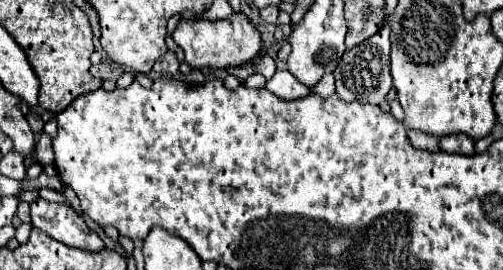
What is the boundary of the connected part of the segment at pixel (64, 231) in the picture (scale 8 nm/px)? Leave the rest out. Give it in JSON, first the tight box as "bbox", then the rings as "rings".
{"bbox":[31,198,105,252],"rings":[[[37,198],[31,202],[31,224],[65,246],[87,252],[99,252],[105,248],[99,234],[89,230],[85,220],[67,204],[53,204]]]}

